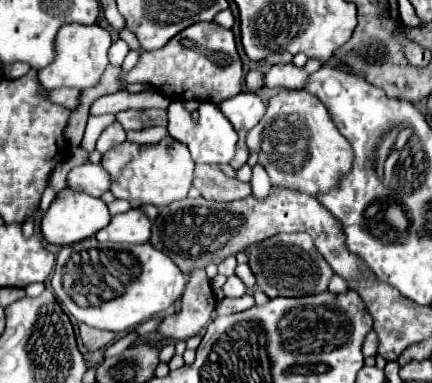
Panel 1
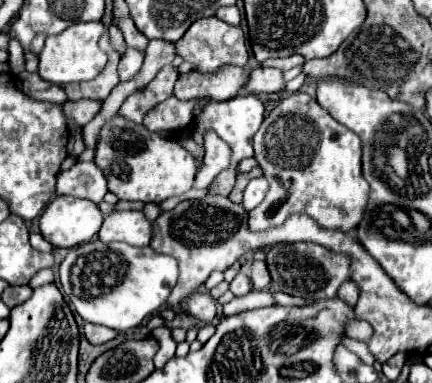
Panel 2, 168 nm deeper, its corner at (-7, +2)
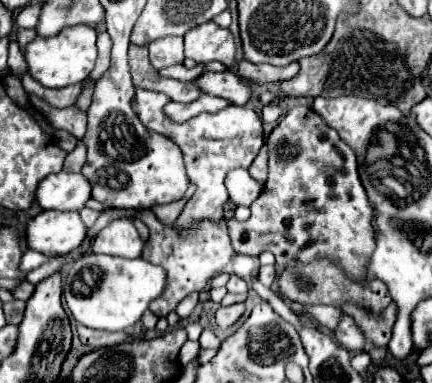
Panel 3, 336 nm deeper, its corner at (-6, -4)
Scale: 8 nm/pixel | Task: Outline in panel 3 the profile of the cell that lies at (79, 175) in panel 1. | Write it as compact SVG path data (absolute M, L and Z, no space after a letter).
M59 172L47 176L43 184L39 184L35 196L37 204L43 210L79 212L91 198L91 184L85 180L83 174Z

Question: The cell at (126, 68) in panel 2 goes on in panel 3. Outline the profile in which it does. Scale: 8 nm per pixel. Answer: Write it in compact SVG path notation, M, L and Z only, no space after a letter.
M135 88L135 96L133 96L135 114L139 116L139 120L143 122L145 128L149 128L161 136L167 136L169 140L173 140L179 146L179 150L183 152L183 158L185 158L187 176L191 178L191 182L197 184L197 192L187 202L185 210L181 212L181 216L177 218L175 224L179 224L183 228L183 226L191 226L195 220L203 220L203 218L219 220L219 218L223 218L223 204L229 198L227 188L223 184L225 174L237 166L249 168L251 162L255 160L255 156L259 154L261 146L265 144L261 118L247 106L231 104L215 114L199 114L199 116L191 118L189 122L177 124L177 122L171 122L163 114L163 106L167 102L169 102L169 98L163 96L161 92Z

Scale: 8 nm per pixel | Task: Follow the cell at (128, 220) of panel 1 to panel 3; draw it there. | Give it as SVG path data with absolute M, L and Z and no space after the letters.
M115 220L105 226L93 240L91 250L95 254L113 254L123 258L139 258L143 250L143 240L131 220Z

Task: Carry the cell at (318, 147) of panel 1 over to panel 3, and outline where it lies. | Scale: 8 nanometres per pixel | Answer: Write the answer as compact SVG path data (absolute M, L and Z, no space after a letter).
M297 106L297 108L291 108L291 110L287 110L287 114L277 122L277 126L271 130L271 134L269 134L269 138L267 138L267 152L269 152L269 178L267 178L267 182L265 182L265 186L263 186L263 190L261 190L261 194L259 194L259 198L251 204L251 218L249 220L245 220L245 222L237 222L237 220L227 220L227 224L229 224L229 234L231 234L231 242L233 242L233 248L235 248L235 252L237 254L249 254L249 256L259 256L261 252L265 252L265 250L269 250L273 256L275 256L275 260L277 260L277 268L283 268L289 260L303 260L303 262L309 262L309 260L313 260L313 258L333 258L333 260L337 260L337 262L341 262L343 264L343 270L347 272L347 276L351 276L353 280L363 280L369 272L367 272L367 260L369 260L369 256L371 256L371 252L373 252L373 248L375 248L375 236L373 236L373 208L371 208L371 204L369 204L369 200L367 200L367 194L365 194L365 188L363 188L363 184L361 184L361 180L359 180L359 174L357 174L357 158L355 158L355 152L353 152L353 148L347 144L347 142L343 142L341 138L339 138L339 134L331 128L331 126L327 126L325 124L325 120L317 114L317 112L313 112L311 108L307 108L307 106Z

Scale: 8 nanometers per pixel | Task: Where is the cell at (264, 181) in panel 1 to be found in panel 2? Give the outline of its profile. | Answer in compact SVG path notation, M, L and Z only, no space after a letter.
M254 178L254 180L250 180L248 186L246 186L246 190L244 190L244 198L242 198L244 210L256 208L256 206L262 202L266 190L268 190L268 186L266 186L264 178Z

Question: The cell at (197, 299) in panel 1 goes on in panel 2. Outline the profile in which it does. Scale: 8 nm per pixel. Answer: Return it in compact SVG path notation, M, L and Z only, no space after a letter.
M196 292L188 298L188 314L200 322L212 322L216 318L216 300L208 292Z

